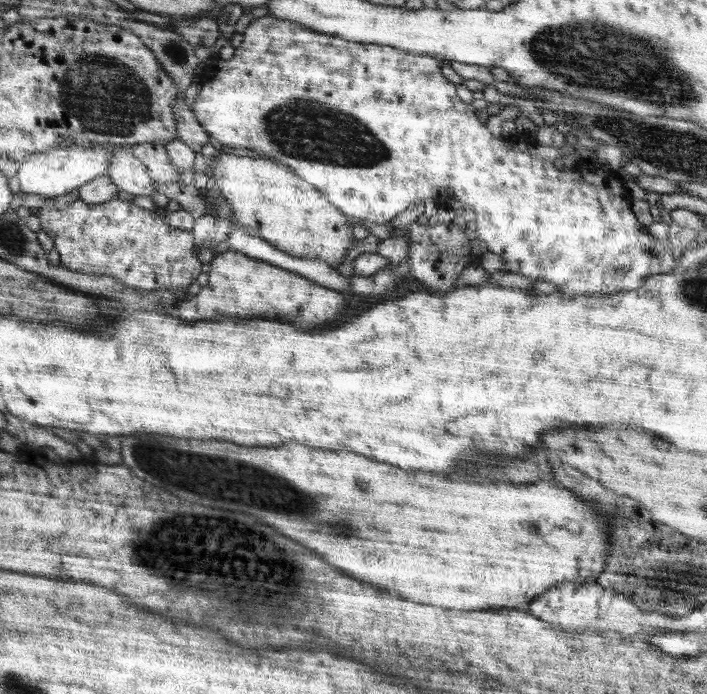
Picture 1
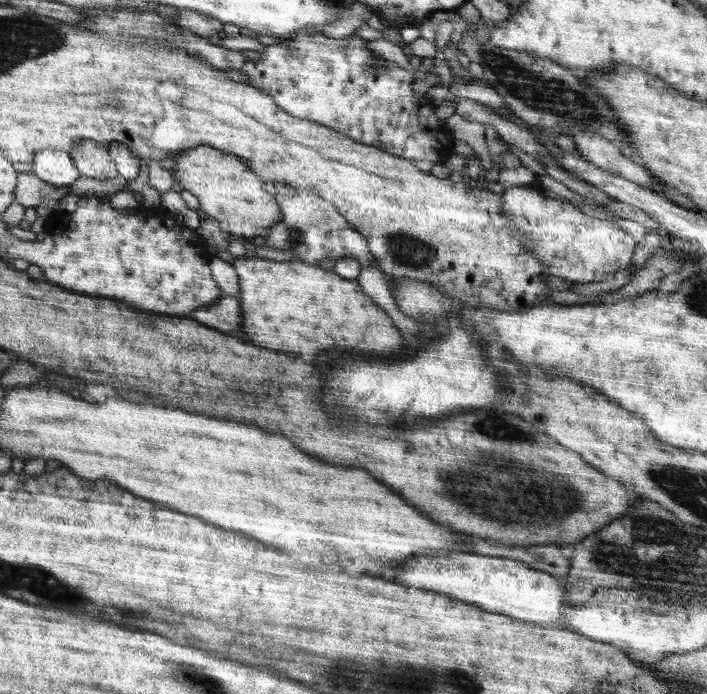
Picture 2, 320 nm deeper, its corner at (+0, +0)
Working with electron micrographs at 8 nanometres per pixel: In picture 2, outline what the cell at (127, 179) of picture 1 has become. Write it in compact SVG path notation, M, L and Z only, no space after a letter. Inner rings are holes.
M82 140L74 145L71 153L76 159L83 177L118 178L118 167L109 154L108 148L99 142Z

